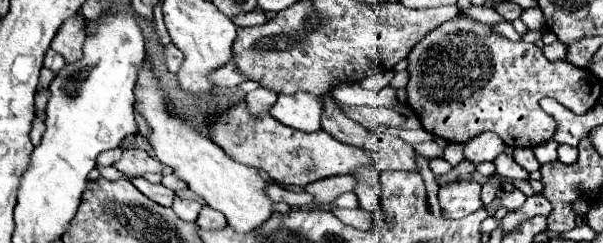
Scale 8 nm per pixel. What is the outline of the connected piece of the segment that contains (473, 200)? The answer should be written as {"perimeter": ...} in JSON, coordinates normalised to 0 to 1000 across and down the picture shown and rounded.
{"perimeter":[[[761,737],[728,770],[725,794],[728,852],[735,893],[741,901],[765,901],[778,877],[798,860],[798,761],[791,745]]]}

